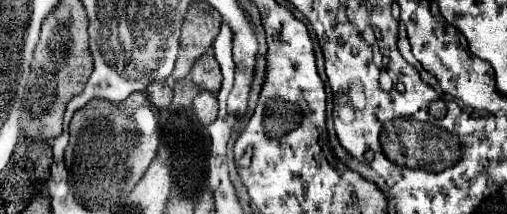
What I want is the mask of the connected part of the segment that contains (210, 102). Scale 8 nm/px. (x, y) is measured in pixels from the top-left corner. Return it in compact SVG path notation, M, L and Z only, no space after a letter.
M201 91L195 101L193 101L193 107L195 107L195 113L199 117L199 121L203 125L209 125L217 119L217 99L213 93L207 93L207 91Z

